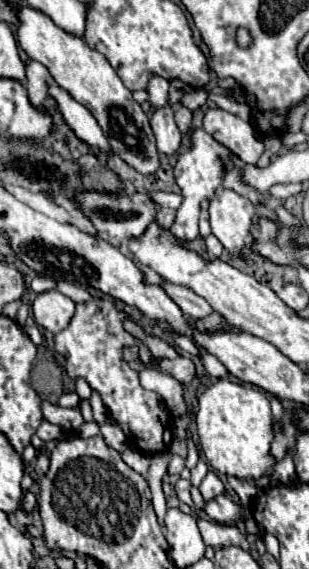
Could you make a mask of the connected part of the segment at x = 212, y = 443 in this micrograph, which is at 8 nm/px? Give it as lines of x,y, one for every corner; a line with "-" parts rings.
220,379
198,397
196,431
200,437
206,461
218,475
232,475
254,481
274,467
276,459
270,453
274,441
274,419
266,395
250,385
238,385
230,379

